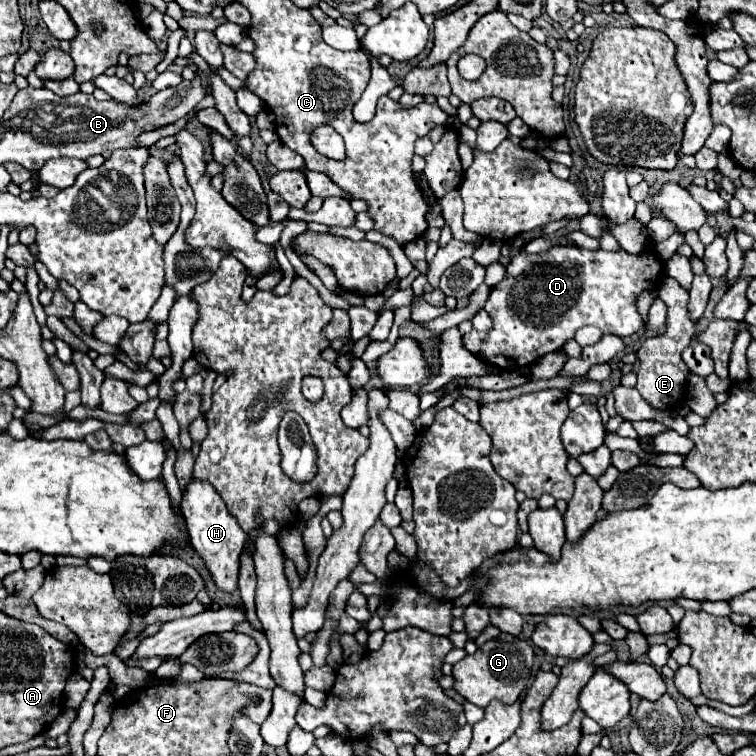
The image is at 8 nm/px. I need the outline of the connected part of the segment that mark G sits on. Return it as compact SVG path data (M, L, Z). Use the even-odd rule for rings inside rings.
M499 634L497 638L485 642L477 648L473 656L465 656L461 662L453 666L453 690L461 694L467 702L487 708L491 700L499 700L503 704L513 704L521 698L527 682L531 678L533 668L533 648L511 634Z

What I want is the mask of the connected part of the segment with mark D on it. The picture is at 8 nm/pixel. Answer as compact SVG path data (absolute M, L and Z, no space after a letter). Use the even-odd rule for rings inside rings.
M555 246L541 254L521 252L509 262L505 278L491 288L489 300L485 304L485 310L493 320L493 328L485 334L465 334L463 346L473 356L491 366L509 370L515 364L515 368L521 370L523 366L531 366L537 358L545 356L547 352L561 350L563 344L575 338L575 332L583 326L599 326L605 334L615 334L621 338L633 336L643 328L643 318L637 312L635 298L645 290L657 290L663 280L665 268L653 250L647 250L637 256L627 254L625 250L591 252L577 246Z

